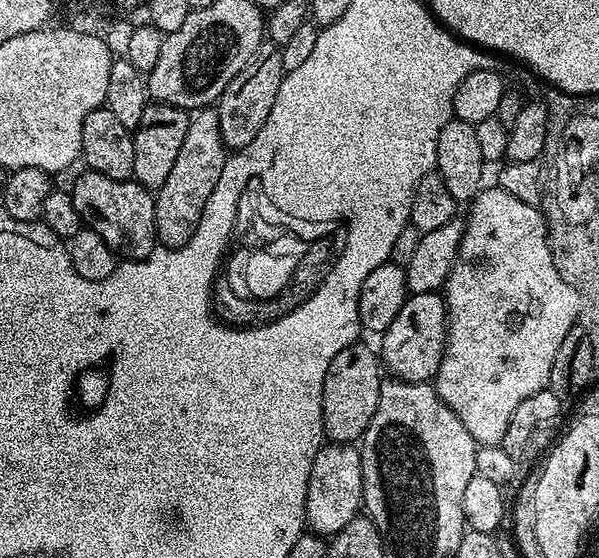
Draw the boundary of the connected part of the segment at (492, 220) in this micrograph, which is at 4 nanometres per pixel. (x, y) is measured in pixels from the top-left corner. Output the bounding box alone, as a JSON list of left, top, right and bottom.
[432,187,580,446]

